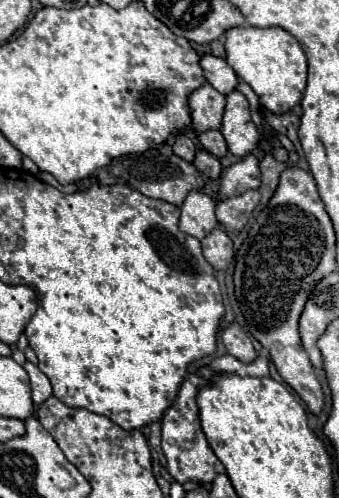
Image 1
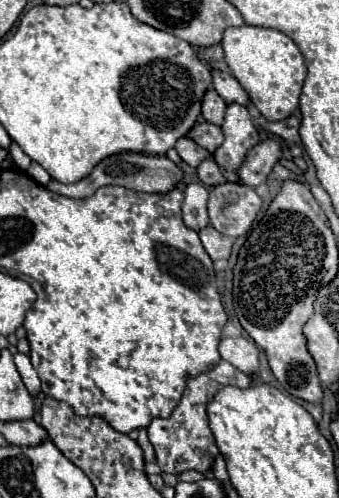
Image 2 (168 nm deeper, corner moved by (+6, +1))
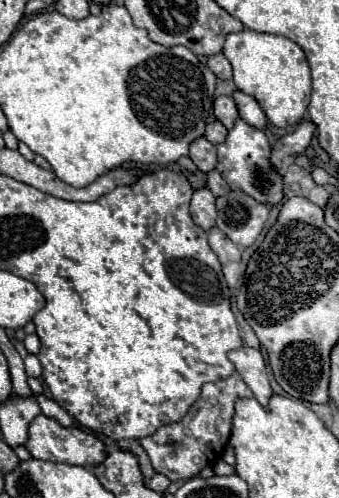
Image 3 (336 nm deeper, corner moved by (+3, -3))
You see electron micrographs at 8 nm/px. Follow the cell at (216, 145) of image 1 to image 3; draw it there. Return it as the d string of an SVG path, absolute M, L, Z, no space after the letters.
M213 121L213 123L207 125L205 139L209 139L211 143L217 145L217 143L223 143L225 137L227 137L227 129L225 129L225 125L221 121Z

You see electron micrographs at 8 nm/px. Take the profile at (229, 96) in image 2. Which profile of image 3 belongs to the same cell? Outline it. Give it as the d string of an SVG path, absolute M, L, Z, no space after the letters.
M235 91L233 99L235 99L239 115L245 123L249 123L255 129L265 129L267 127L267 117L265 117L263 109L259 107L259 103L251 95L245 95L243 91Z

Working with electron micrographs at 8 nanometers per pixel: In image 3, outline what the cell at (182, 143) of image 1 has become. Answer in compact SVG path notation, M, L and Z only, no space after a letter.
M199 137L191 143L191 153L189 157L193 159L193 163L203 171L209 173L215 169L217 163L217 155L215 155L215 145L209 143L205 137Z

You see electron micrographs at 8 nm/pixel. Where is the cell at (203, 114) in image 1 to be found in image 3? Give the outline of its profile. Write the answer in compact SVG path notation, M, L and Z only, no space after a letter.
M217 97L215 103L213 103L213 109L215 109L215 117L227 127L227 129L233 129L235 125L235 119L239 117L239 111L237 111L237 105L233 101L233 97Z

